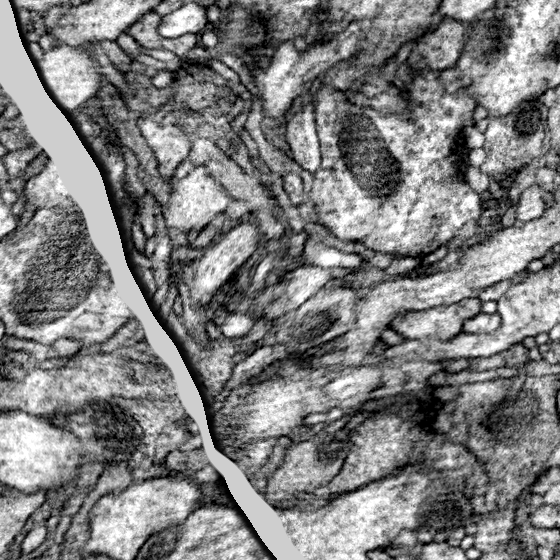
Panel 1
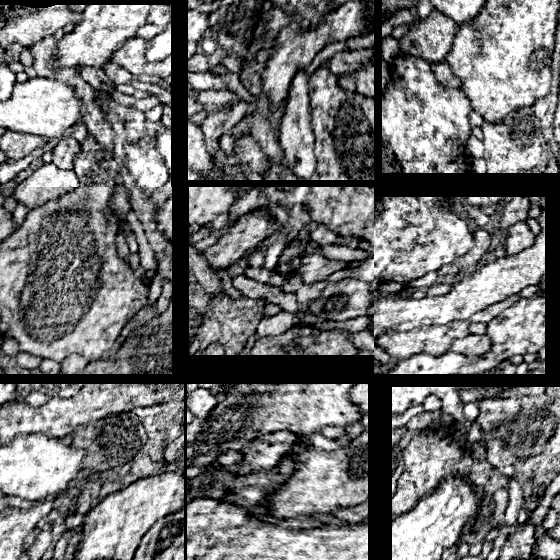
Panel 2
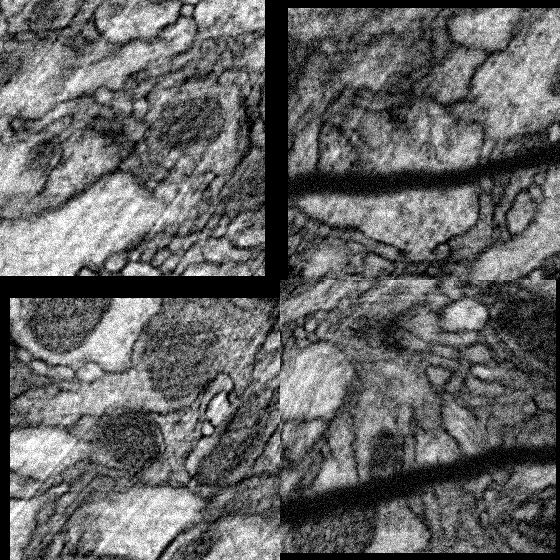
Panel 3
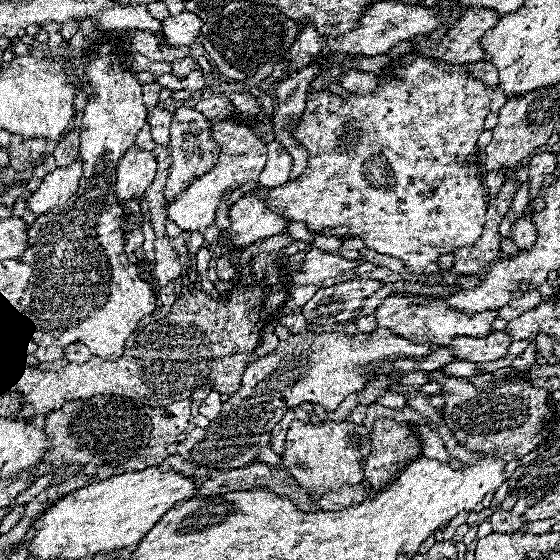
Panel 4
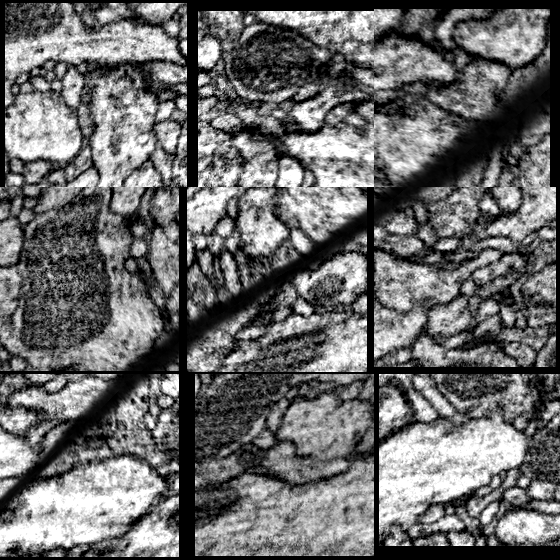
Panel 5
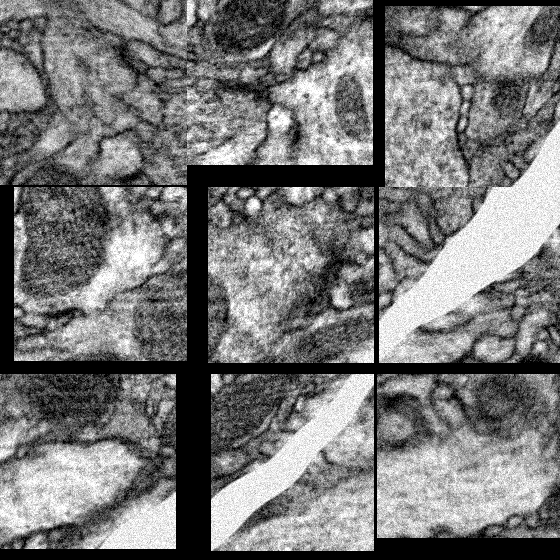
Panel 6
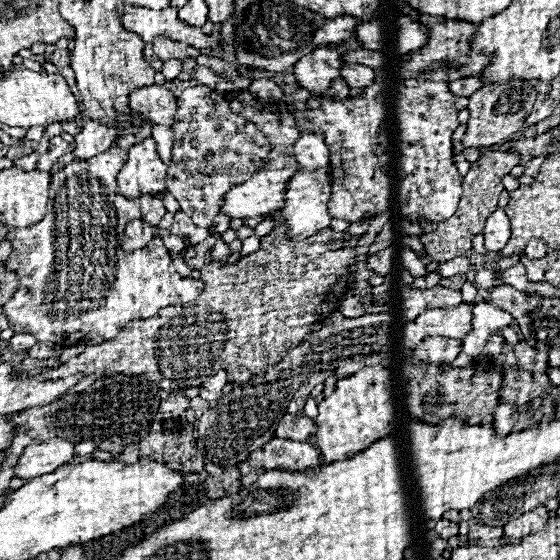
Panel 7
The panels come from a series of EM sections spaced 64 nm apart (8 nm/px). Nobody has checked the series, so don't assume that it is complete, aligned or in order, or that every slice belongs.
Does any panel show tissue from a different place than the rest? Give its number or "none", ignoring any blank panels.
none

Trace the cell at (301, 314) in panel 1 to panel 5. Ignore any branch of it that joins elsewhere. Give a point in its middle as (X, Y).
(341, 280)

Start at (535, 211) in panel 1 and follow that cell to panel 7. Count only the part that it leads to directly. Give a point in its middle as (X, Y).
(496, 234)

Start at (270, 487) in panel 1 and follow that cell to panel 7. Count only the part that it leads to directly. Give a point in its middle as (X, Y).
(368, 406)

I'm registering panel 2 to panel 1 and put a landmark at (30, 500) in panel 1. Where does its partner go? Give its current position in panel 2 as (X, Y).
(37, 511)

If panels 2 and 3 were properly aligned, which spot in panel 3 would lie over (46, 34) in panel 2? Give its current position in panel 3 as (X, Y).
(331, 299)

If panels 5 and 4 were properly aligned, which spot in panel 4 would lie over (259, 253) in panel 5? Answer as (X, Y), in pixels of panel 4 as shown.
(255, 242)

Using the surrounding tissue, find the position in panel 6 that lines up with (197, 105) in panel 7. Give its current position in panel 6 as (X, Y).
(183, 106)

